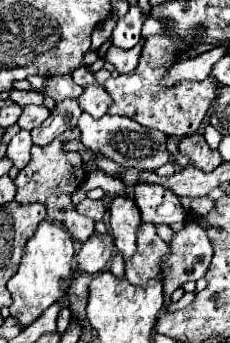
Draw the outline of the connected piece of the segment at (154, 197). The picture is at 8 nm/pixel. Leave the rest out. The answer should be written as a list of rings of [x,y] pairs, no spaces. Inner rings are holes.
[[[138,184],[134,188],[134,200],[142,214],[142,222],[150,224],[174,224],[186,220],[186,210],[178,196],[170,190],[150,184]]]

